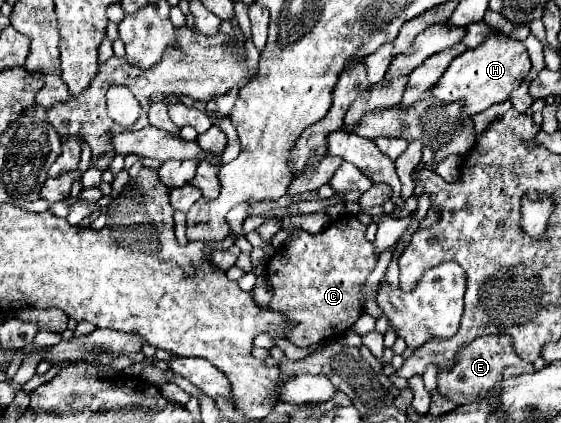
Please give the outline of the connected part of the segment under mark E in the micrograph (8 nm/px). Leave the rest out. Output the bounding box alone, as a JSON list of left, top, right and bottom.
[437,334,535,404]

